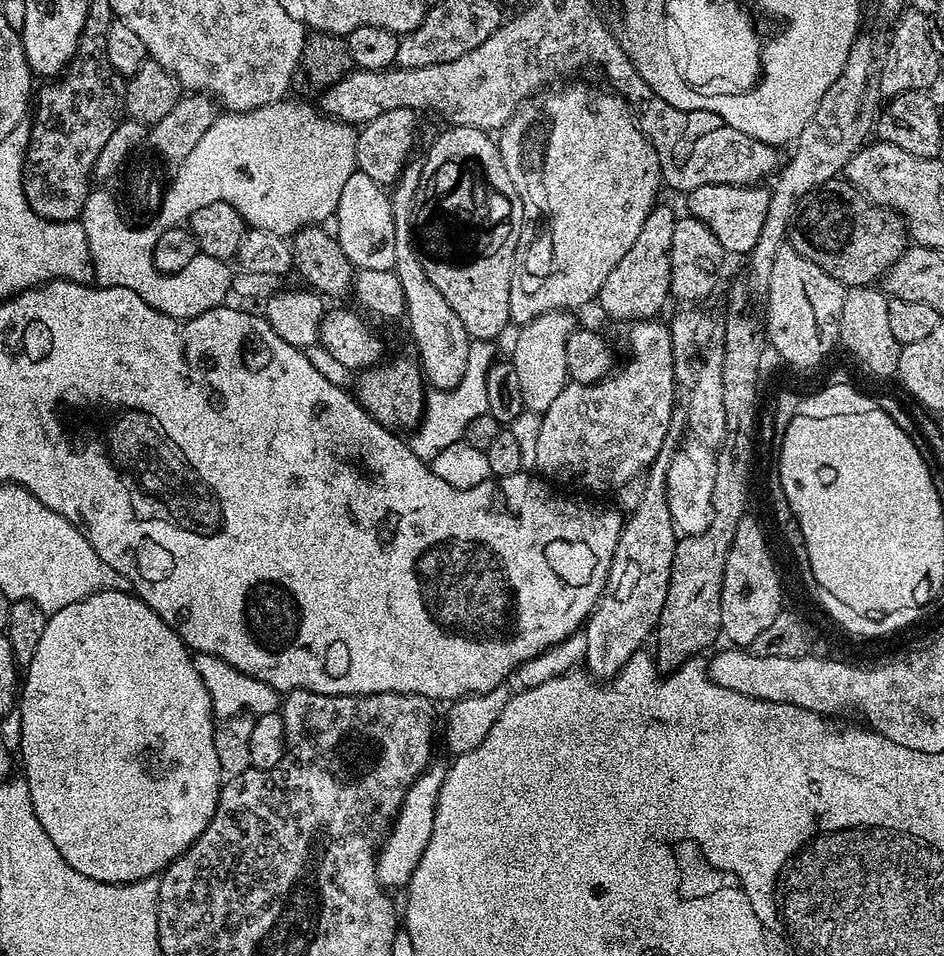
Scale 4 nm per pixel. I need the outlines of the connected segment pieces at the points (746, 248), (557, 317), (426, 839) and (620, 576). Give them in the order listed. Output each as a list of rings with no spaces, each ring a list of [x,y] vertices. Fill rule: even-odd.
[[[754,184],[698,186],[693,192],[687,193],[686,212],[710,226],[710,232],[718,238],[725,253],[732,255],[733,252],[734,255],[744,258],[754,250],[754,242],[758,242],[758,234],[766,223],[766,210],[770,210],[771,197],[772,193],[767,187]]]
[[[568,310],[547,312],[517,331],[520,333],[516,336],[510,363],[514,370],[518,370],[518,383],[522,385],[522,402],[527,411],[539,414],[545,412],[570,382],[566,370],[566,338],[570,338],[578,324],[572,316],[575,315]]]
[[[433,762],[421,776],[416,777],[415,782],[410,786],[400,812],[396,816],[396,823],[393,824],[376,863],[376,873],[379,874],[380,883],[385,889],[403,889],[410,882],[430,842],[430,836],[434,834],[434,816],[438,806],[438,796],[443,790],[445,771],[443,763],[440,765],[439,762]]]
[[[670,434],[662,442],[662,450],[656,455],[656,461],[648,469],[643,481],[641,501],[620,529],[618,546],[610,562],[604,592],[582,629],[587,639],[583,663],[586,665],[587,675],[597,682],[611,682],[615,676],[619,676],[626,662],[630,662],[633,654],[645,647],[647,640],[649,643],[657,629],[663,604],[666,602],[678,539],[666,498],[666,470],[677,447],[675,435]]]

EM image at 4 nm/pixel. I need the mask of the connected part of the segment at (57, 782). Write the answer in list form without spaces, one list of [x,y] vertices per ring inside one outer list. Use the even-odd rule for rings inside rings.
[[[105,590],[105,592],[95,592],[78,602],[70,602],[70,606],[62,606],[62,610],[53,612],[47,617],[46,628],[42,633],[42,638],[39,639],[33,660],[29,662],[22,676],[22,691],[18,696],[18,716],[19,712],[20,756],[24,759],[22,776],[23,779],[28,781],[28,793],[32,799],[34,814],[38,818],[38,822],[42,822],[42,830],[46,830],[46,834],[50,834],[50,842],[54,842],[54,846],[58,846],[58,854],[62,854],[62,858],[66,858],[66,862],[70,862],[70,866],[74,866],[74,870],[78,870],[78,874],[86,874],[86,878],[94,878],[103,884],[133,884],[139,880],[153,879],[157,874],[163,873],[168,865],[174,863],[199,838],[202,830],[206,830],[210,818],[214,818],[222,787],[222,773],[218,766],[218,754],[214,750],[216,724],[212,715],[210,694],[206,690],[206,682],[202,682],[202,674],[198,674],[193,653],[184,645],[182,638],[178,638],[176,631],[170,626],[166,626],[166,622],[162,622],[162,618],[158,618],[158,614],[154,614],[154,610],[150,610],[150,606],[146,606],[146,602],[131,591],[115,592],[114,590]]]

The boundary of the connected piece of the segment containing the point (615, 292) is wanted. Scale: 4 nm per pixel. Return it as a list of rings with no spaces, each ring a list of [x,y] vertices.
[[[657,203],[650,210],[646,223],[638,233],[634,246],[626,250],[622,262],[610,270],[610,278],[602,282],[602,290],[598,297],[598,305],[612,320],[651,320],[659,317],[664,303],[669,303],[672,290],[672,275],[670,274],[670,246],[673,245],[674,226],[678,219],[670,205]]]

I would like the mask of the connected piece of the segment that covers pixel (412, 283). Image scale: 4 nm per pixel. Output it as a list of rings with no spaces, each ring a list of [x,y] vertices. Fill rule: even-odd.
[[[409,159],[402,174],[390,188],[390,210],[394,214],[394,270],[398,274],[398,282],[402,282],[404,316],[406,321],[408,320],[408,332],[420,351],[418,363],[425,381],[435,391],[450,392],[454,386],[458,386],[458,382],[462,382],[462,374],[466,374],[472,340],[466,326],[462,326],[462,321],[458,319],[458,314],[450,310],[450,302],[446,302],[446,298],[438,294],[434,282],[426,278],[426,270],[422,270],[422,262],[416,253],[412,239],[412,221],[416,207],[416,191],[423,169],[423,163],[419,159]]]

